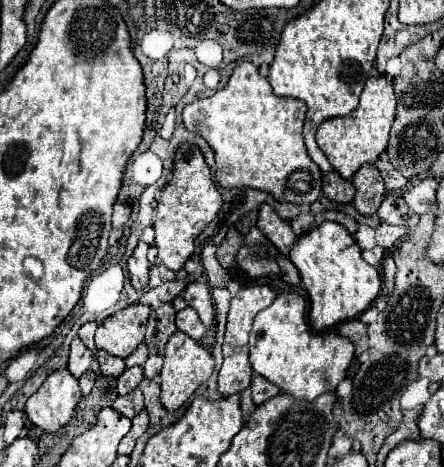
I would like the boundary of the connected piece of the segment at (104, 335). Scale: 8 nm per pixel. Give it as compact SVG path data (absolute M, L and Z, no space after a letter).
M131 304L115 312L103 324L99 324L95 334L97 348L109 352L111 356L125 358L143 342L149 314L151 308L143 304Z

